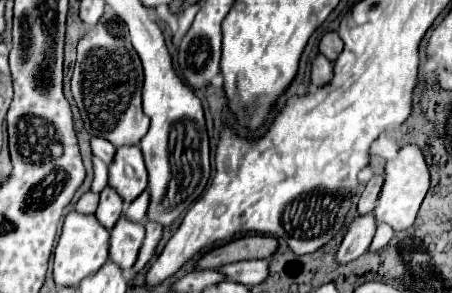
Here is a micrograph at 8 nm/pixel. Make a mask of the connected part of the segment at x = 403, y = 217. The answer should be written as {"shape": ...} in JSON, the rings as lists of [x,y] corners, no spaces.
{"shape":[[[404,145],[398,157],[386,165],[386,181],[374,209],[376,219],[392,225],[396,231],[408,229],[414,223],[418,207],[424,201],[428,189],[430,189],[430,173],[422,149],[418,145]]]}

